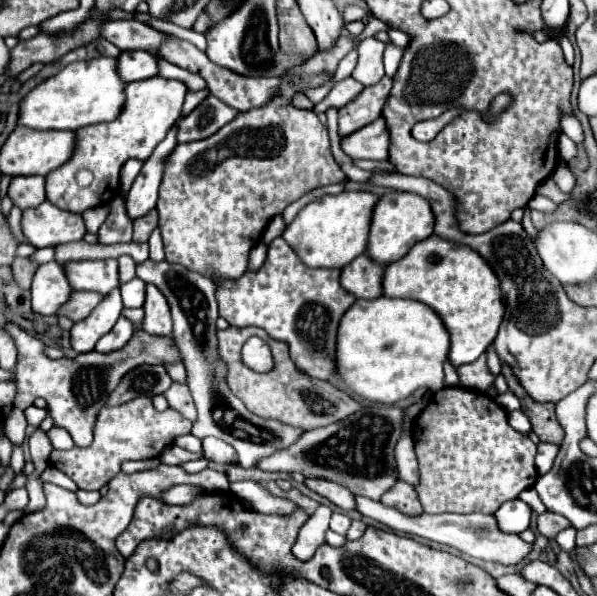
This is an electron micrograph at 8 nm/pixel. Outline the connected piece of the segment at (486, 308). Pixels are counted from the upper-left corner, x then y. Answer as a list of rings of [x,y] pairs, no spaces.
[[[437,235],[415,243],[405,257],[385,267],[383,295],[421,301],[441,317],[451,337],[447,359],[453,367],[477,361],[497,337],[505,315],[497,275],[485,259],[469,247],[445,241]]]

